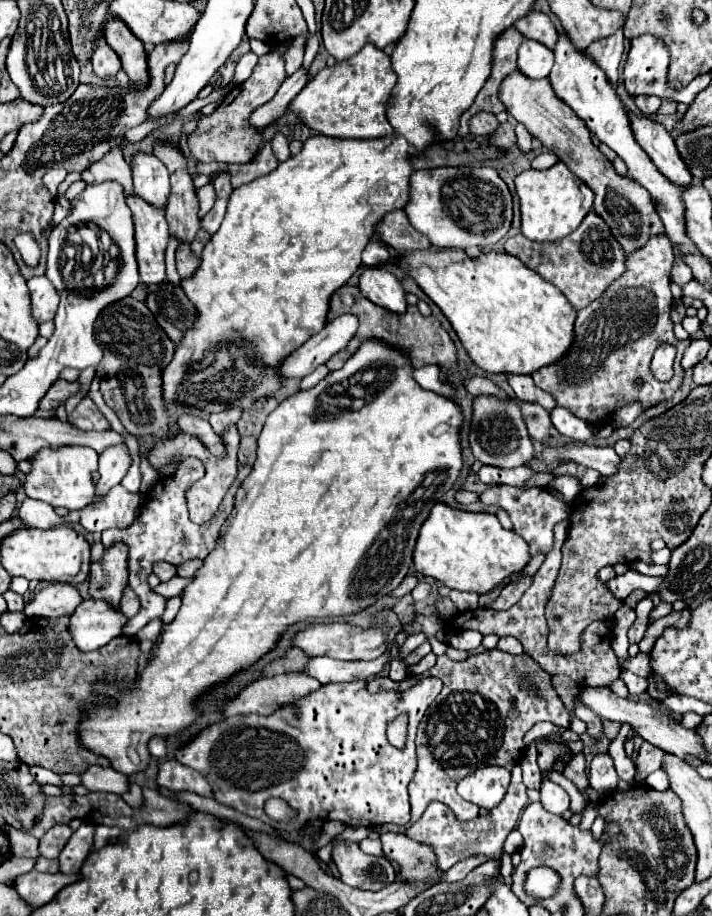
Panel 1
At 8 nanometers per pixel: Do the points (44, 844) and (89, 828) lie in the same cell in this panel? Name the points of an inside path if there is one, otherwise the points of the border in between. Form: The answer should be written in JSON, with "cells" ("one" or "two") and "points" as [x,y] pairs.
{"cells":"two","points":[[58,858],[58,856],[61,854],[61,851],[65,848],[65,845],[67,845],[67,843],[69,842],[69,839],[73,836],[74,832]]}

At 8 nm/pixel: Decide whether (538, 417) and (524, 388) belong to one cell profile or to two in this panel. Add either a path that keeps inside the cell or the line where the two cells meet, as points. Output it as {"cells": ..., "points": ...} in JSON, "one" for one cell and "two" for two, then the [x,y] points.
{"cells":"two","points":[[515,400],[540,405],[541,407],[544,407],[545,411],[548,411],[550,414]]}

